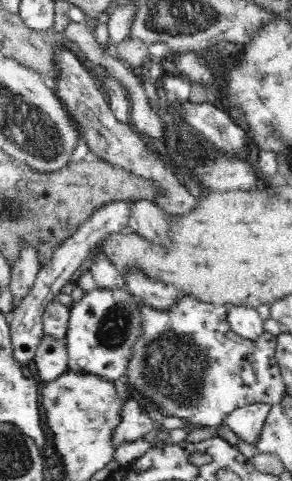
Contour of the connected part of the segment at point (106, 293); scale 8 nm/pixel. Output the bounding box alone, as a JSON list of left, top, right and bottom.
[66,286,145,381]

